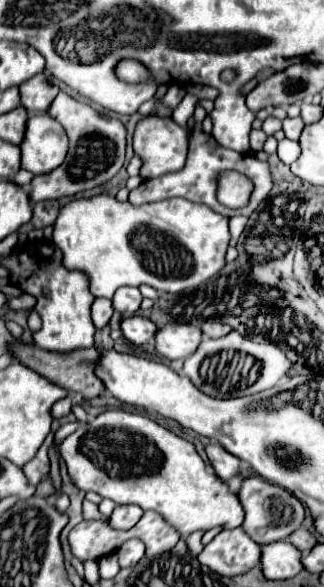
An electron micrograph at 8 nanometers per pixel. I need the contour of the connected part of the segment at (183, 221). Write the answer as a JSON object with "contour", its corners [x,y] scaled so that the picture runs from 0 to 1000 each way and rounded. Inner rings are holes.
{"contour":[[[290,332],[265,339],[228,339],[210,349],[198,349],[179,363],[179,373],[167,380],[167,400],[160,411],[191,424],[198,451],[210,458],[247,458],[278,468],[278,496],[290,506],[327,506],[346,509],[352,496],[364,489],[401,486],[463,486],[481,496],[562,501],[583,497],[617,482],[642,479],[648,472],[673,468],[679,458],[698,451],[698,424],[725,421],[731,411],[710,409],[704,390],[704,370],[654,359],[642,349],[593,346],[562,336],[531,336],[506,342],[444,346],[444,349],[407,349],[401,342],[364,342],[346,332]],[[475,397],[500,404],[494,411],[475,411]],[[457,438],[475,438],[475,465],[457,458]]]}

